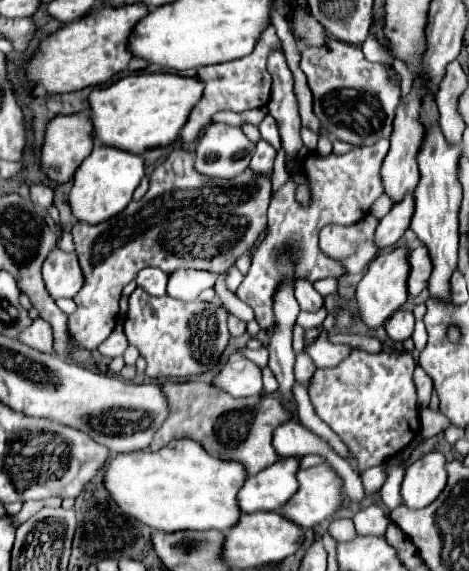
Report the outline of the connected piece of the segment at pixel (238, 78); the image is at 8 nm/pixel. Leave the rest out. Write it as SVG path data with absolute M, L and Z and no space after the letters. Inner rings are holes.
M269 26L261 40L257 42L257 48L253 54L241 58L241 60L233 60L229 64L213 64L213 66L201 66L197 70L197 78L205 82L205 94L201 98L201 102L193 108L183 132L181 132L181 140L183 142L193 142L199 138L201 130L211 124L211 116L219 110L233 110L233 112L245 112L245 110L253 110L253 108L263 108L269 102L269 94L271 94L271 74L267 72L267 56L271 54L271 50L281 48L281 42L275 34L275 28Z

